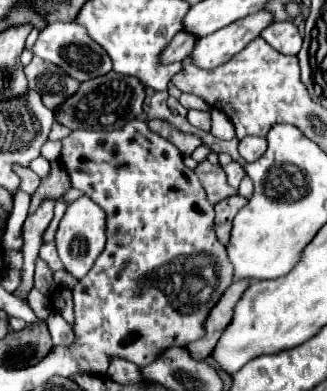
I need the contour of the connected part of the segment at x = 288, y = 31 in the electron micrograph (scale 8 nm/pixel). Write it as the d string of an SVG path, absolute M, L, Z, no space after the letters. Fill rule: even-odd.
M274 22L266 26L260 36L282 54L298 54L298 50L302 48L302 36L298 34L294 22Z

